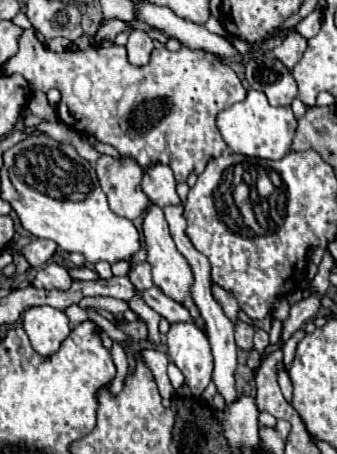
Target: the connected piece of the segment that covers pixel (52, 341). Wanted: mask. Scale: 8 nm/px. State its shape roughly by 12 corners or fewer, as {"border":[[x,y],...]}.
{"border":[[43,305],[25,311],[33,349],[51,357],[69,337],[63,311]]}

